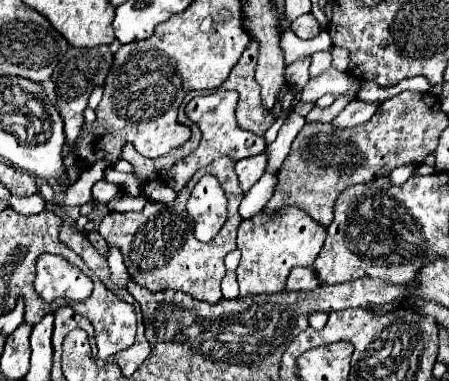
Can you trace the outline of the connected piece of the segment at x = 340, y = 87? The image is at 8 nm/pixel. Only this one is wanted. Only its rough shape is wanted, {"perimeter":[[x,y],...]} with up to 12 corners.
{"perimeter":[[328,68],[302,88],[302,102],[324,94],[358,96],[358,80]]}

